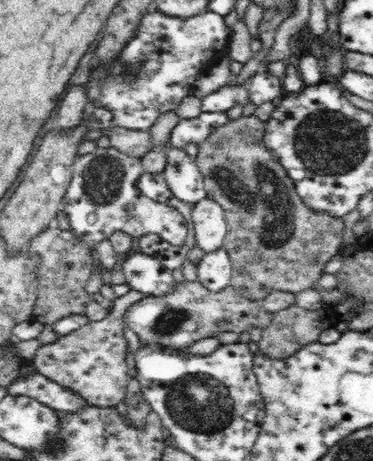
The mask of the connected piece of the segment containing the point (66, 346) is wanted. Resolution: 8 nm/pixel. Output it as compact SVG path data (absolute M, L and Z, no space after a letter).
M136 290L116 297L107 317L100 321L88 320L88 324L82 328L58 336L51 343L41 344L31 358L32 363L42 375L80 395L87 406L116 407L116 404L125 398L130 379L126 367L127 342L122 318L125 310L142 298L144 295Z

